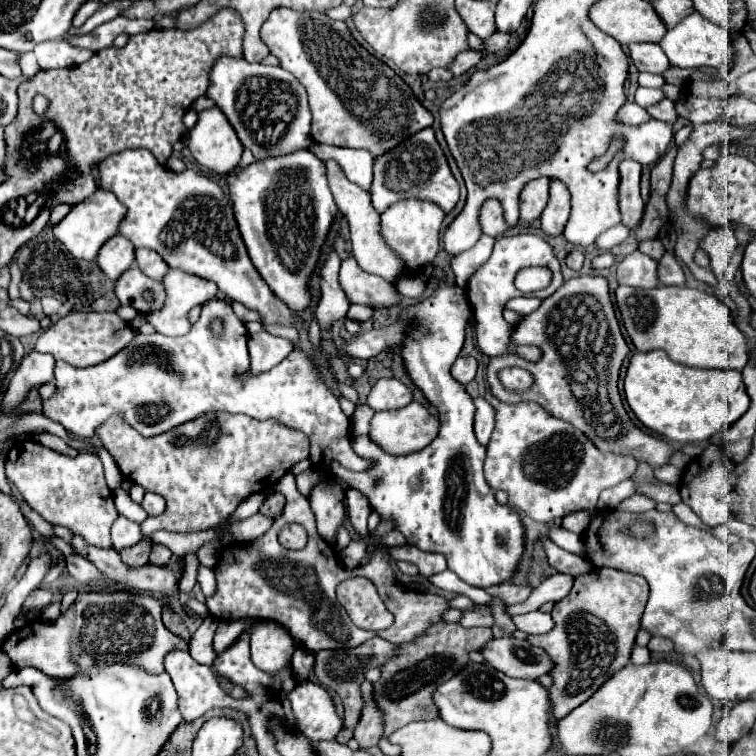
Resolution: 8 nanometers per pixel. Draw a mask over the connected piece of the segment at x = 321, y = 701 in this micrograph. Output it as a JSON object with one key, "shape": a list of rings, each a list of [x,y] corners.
{"shape":[[[299,681],[299,685],[289,693],[289,701],[295,713],[297,731],[311,741],[335,739],[343,727],[329,693],[317,683]]]}

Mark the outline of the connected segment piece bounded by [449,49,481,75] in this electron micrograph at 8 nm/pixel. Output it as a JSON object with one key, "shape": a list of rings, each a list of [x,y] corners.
{"shape":[[[469,49],[469,51],[465,51],[463,55],[459,55],[453,65],[449,65],[449,71],[451,71],[453,75],[461,75],[461,73],[473,69],[473,67],[479,63],[479,59],[481,59],[481,55]]]}

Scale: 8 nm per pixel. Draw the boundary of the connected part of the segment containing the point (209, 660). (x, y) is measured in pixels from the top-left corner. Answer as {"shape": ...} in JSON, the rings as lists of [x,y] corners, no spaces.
{"shape":[[[203,621],[203,625],[197,629],[193,639],[189,641],[189,647],[191,647],[189,653],[201,665],[213,665],[215,651],[213,651],[211,641],[213,641],[215,627],[217,627],[217,621]]]}

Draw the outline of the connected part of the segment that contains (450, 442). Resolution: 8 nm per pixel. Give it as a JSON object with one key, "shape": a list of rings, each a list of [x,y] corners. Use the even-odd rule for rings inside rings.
{"shape":[[[441,285],[433,297],[401,309],[399,319],[407,323],[405,341],[401,343],[405,371],[439,411],[439,423],[447,425],[447,439],[437,437],[421,451],[393,457],[383,453],[365,435],[355,437],[351,441],[353,451],[373,465],[361,473],[353,473],[333,463],[333,479],[341,487],[361,491],[379,519],[391,521],[393,529],[403,533],[409,545],[445,555],[449,569],[467,585],[489,587],[511,583],[523,559],[525,527],[513,507],[497,503],[495,491],[483,477],[485,447],[473,433],[475,405],[463,385],[449,373],[463,347],[465,325],[471,319],[465,291],[457,285]],[[375,479],[381,483],[375,485]]]}

